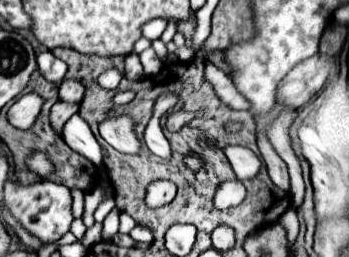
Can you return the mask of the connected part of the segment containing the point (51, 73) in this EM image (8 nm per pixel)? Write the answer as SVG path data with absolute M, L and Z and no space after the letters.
M42 52L42 54L38 54L38 70L42 72L42 76L44 78L48 78L48 80L52 80L52 82L60 82L62 78L64 78L64 74L66 74L66 62L62 62L62 60L58 60L52 52Z

